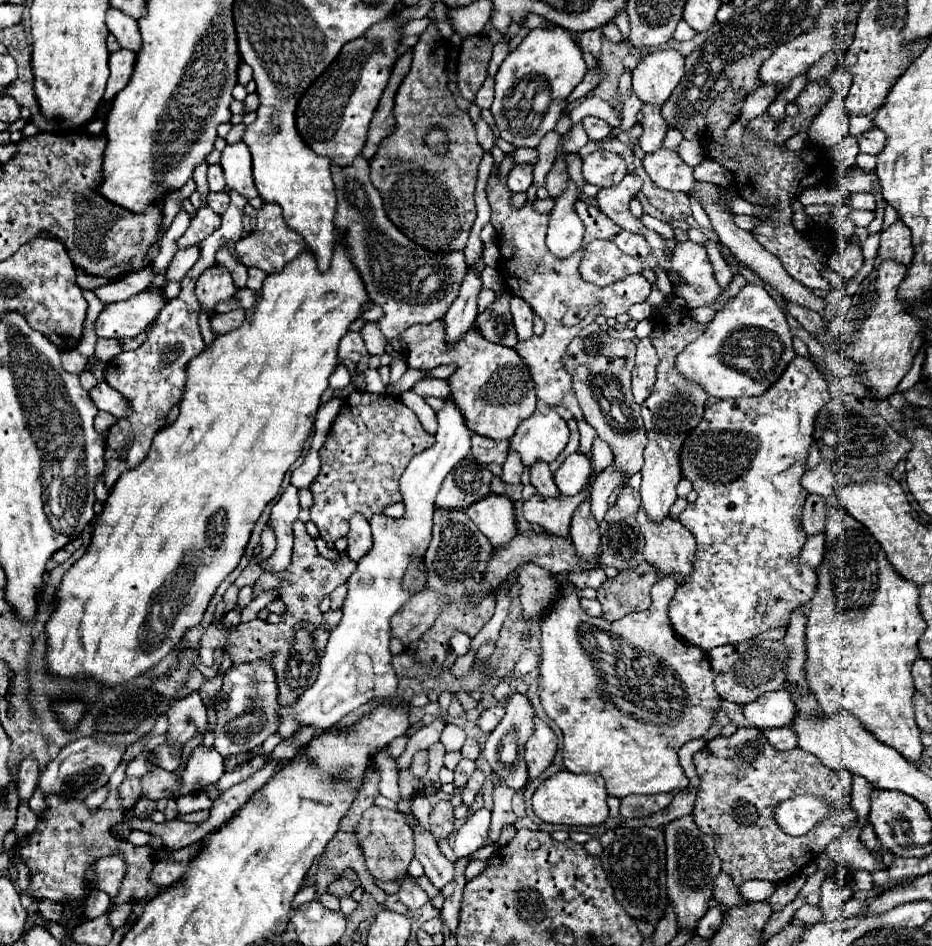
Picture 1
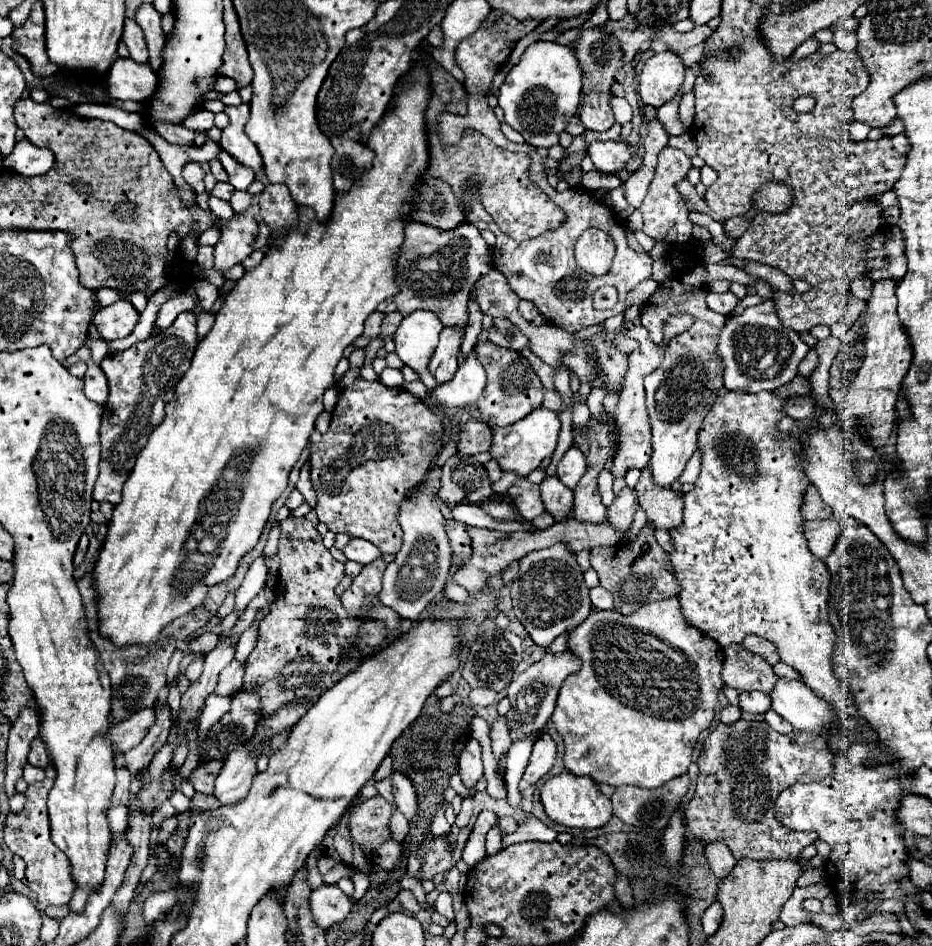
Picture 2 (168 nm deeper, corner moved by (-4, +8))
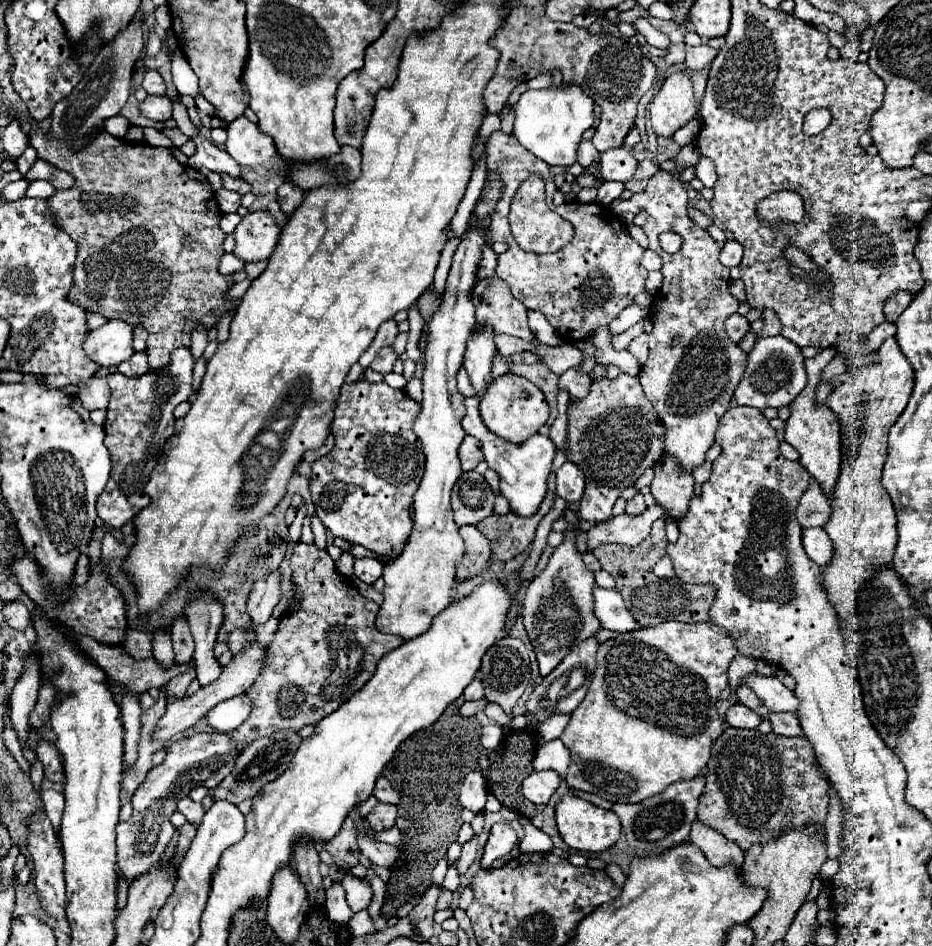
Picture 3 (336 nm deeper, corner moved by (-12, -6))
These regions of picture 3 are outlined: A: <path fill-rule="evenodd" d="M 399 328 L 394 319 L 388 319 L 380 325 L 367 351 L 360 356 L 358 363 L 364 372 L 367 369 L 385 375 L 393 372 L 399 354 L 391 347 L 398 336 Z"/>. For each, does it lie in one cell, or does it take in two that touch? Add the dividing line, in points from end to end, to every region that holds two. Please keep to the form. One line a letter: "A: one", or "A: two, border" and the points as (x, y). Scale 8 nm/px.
A: two, border (390, 346), (384, 346), (375, 355), (369, 368)

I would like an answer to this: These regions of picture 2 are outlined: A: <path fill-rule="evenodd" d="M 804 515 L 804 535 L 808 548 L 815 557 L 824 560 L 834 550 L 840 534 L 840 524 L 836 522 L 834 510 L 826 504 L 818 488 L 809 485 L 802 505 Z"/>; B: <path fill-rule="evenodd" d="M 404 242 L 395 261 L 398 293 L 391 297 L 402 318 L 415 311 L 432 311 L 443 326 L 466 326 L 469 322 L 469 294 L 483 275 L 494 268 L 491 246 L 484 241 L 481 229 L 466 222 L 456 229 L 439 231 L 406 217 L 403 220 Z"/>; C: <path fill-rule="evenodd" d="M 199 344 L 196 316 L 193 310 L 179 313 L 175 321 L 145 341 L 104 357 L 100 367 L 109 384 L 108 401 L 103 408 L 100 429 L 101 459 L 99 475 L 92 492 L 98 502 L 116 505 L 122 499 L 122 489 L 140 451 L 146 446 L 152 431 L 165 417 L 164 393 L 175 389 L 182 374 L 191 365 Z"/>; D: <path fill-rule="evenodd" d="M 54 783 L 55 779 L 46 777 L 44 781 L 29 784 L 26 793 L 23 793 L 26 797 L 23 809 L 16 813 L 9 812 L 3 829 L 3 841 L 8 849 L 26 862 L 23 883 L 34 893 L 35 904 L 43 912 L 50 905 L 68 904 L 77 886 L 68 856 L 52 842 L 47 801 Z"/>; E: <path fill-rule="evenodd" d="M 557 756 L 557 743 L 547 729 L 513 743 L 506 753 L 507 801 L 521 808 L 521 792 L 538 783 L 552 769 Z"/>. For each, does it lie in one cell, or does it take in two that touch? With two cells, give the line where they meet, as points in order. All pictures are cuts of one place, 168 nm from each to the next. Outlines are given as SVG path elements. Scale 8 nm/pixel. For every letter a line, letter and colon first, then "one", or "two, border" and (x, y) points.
A: two, border (833, 517), (819, 519), (805, 520)
B: one
C: one
D: one
E: two, border (539, 734), (533, 742), (529, 759), (518, 783), (518, 790), (520, 792)

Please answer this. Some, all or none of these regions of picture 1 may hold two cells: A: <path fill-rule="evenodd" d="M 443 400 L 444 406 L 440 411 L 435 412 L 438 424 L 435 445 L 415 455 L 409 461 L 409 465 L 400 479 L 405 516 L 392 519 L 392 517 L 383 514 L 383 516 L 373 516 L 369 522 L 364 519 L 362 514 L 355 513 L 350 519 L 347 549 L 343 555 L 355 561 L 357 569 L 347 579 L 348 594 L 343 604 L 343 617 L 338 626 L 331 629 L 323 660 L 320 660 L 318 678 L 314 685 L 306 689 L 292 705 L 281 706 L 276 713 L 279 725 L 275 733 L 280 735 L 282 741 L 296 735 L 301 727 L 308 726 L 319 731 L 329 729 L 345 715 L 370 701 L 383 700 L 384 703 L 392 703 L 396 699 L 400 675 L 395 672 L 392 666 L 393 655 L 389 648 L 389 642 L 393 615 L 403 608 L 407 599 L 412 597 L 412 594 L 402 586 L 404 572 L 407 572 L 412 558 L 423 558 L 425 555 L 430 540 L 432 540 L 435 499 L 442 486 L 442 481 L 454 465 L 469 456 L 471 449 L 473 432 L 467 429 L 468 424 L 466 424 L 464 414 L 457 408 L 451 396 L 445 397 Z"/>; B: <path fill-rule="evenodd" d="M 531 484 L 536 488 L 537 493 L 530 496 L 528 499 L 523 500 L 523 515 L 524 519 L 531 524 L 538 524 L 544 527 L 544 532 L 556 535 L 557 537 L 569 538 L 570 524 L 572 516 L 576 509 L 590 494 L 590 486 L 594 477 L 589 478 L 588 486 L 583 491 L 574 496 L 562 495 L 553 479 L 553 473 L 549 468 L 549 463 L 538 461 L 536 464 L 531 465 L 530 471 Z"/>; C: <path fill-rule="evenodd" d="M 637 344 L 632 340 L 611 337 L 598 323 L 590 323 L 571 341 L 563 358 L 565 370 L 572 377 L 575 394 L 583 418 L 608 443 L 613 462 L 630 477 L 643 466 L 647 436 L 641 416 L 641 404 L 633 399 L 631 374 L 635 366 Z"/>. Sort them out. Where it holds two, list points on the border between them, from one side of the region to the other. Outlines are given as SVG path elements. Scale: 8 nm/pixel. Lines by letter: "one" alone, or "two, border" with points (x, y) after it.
A: two, border (369, 522), (372, 545), (356, 563)
B: two, border (537, 492), (543, 496), (552, 497), (561, 494)
C: one

